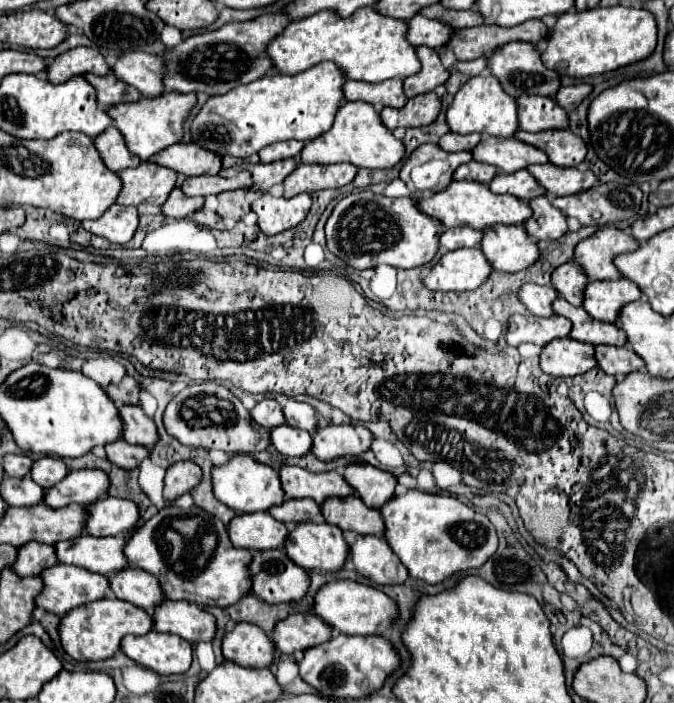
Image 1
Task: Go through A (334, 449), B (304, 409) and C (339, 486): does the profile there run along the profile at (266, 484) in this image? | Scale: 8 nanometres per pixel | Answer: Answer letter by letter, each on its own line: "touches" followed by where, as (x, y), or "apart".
A: apart
B: apart
C: touches (281, 484)

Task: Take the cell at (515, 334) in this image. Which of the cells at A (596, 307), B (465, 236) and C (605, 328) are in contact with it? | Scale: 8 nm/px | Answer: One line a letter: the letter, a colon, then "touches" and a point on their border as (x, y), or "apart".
A: apart
B: apart
C: touches (566, 319)

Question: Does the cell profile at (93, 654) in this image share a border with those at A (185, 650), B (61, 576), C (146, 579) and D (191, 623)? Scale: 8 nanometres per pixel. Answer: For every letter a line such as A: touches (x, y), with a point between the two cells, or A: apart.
A: touches (134, 635)
B: touches (85, 605)
C: touches (131, 603)
D: touches (152, 621)

